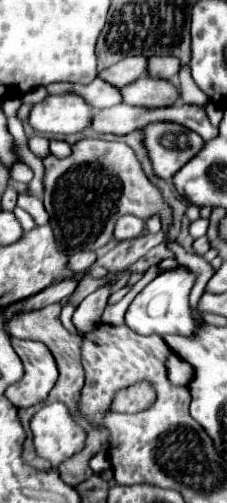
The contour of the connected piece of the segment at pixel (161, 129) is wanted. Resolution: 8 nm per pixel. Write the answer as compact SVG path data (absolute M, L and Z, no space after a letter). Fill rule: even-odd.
M151 123L143 129L143 145L157 177L171 181L171 177L203 147L203 139L177 123Z

